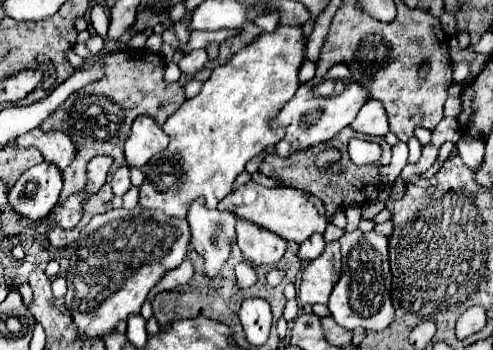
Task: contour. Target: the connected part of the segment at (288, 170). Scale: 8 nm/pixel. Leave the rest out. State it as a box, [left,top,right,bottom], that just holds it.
[258,127,392,221]

